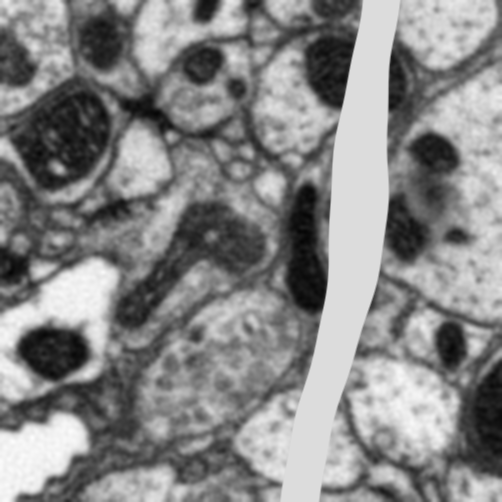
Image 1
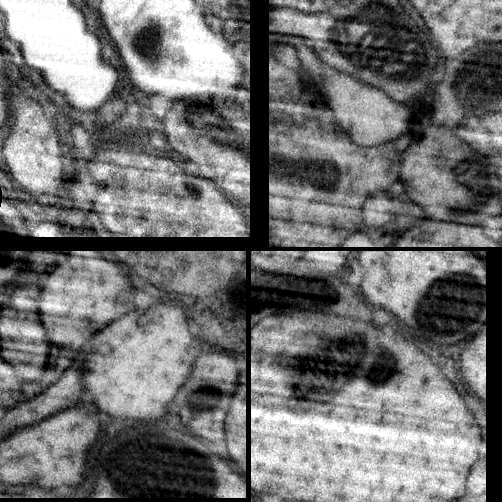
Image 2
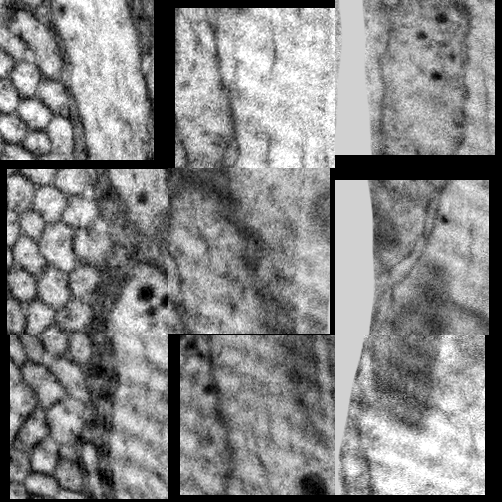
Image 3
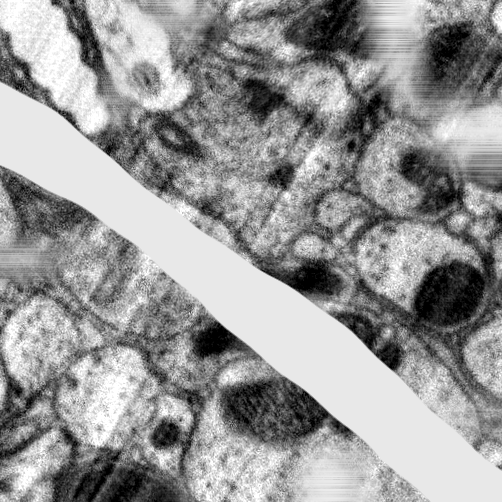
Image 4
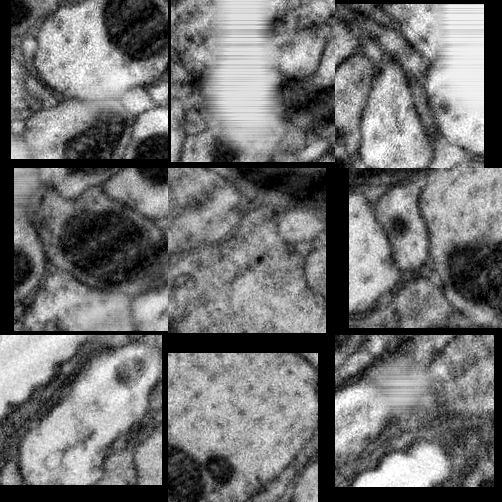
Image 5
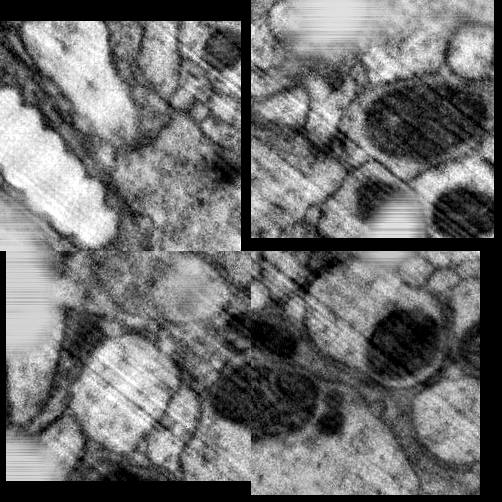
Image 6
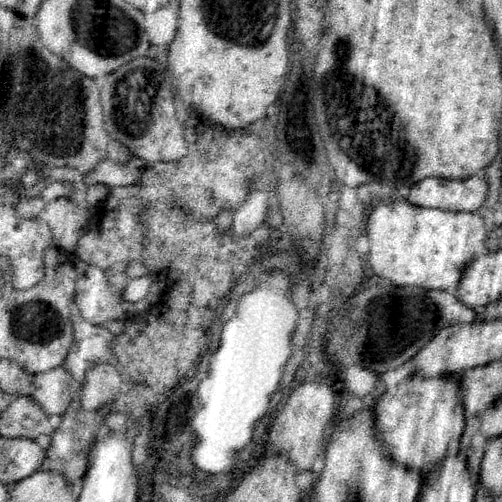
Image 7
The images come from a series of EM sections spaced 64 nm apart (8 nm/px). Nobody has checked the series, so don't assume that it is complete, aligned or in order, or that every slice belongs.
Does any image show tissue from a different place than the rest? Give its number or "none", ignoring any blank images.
3

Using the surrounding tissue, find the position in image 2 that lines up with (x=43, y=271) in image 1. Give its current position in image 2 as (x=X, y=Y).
(x=229, y=30)

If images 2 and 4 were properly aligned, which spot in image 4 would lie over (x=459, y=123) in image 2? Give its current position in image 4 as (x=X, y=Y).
(x=419, y=116)

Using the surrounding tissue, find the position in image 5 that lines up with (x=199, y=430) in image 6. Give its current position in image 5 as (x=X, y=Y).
(x=434, y=227)

